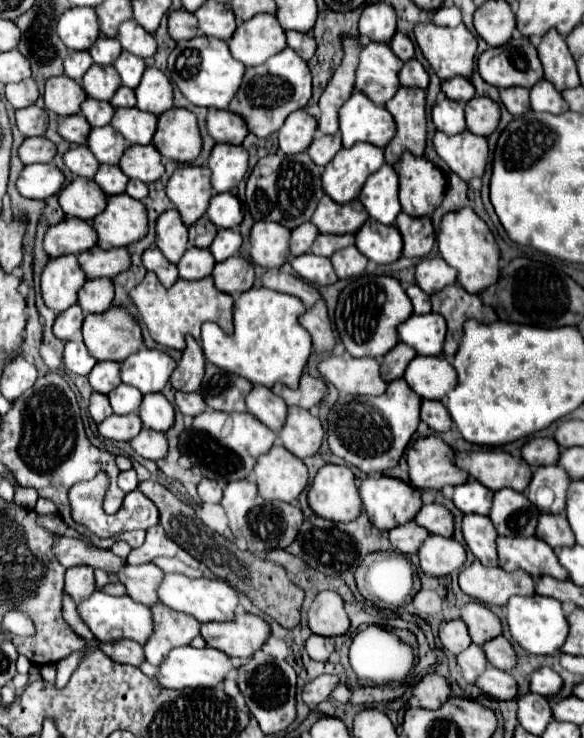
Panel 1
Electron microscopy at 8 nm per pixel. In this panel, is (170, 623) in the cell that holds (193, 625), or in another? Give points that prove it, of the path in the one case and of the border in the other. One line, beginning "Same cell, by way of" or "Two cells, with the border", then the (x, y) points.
Same cell, by way of (170, 624)

